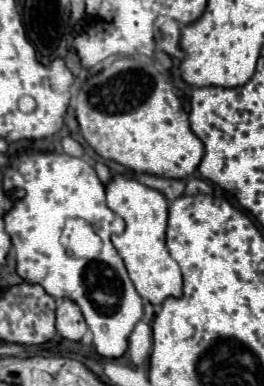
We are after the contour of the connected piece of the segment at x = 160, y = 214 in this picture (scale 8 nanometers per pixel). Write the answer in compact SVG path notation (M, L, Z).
M112 173L112 179L106 183L106 201L108 207L118 213L126 223L126 231L122 235L114 235L112 243L124 259L138 295L144 302L152 305L160 305L166 297L178 297L182 293L182 273L178 263L170 257L166 249L166 197L160 191L142 185L134 177Z

